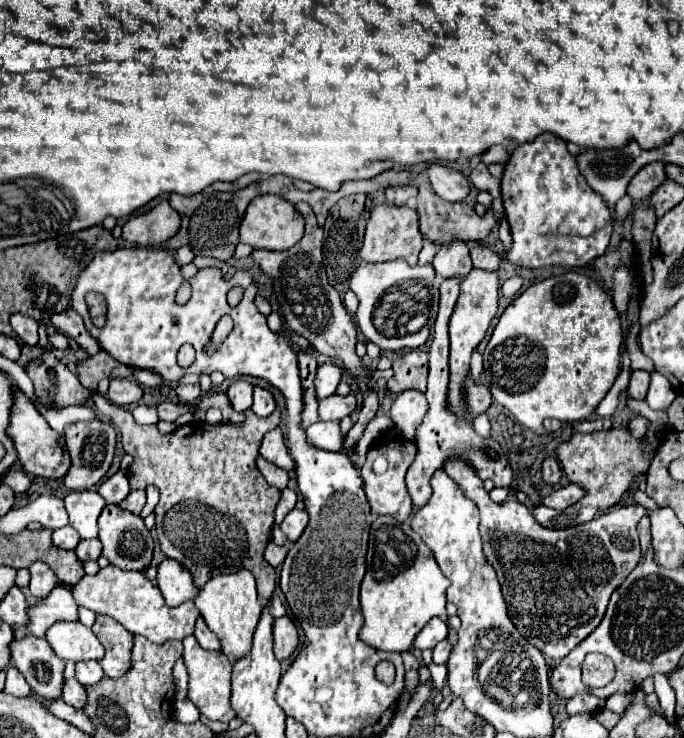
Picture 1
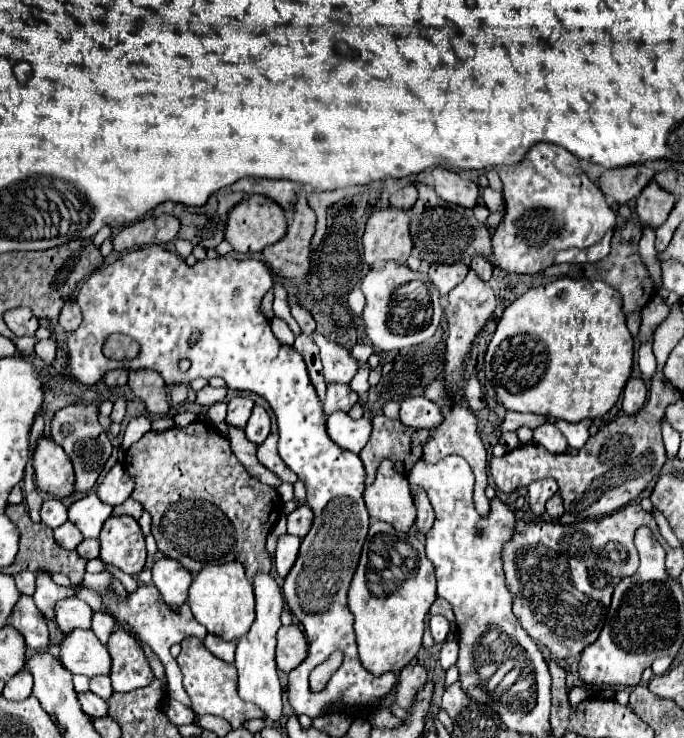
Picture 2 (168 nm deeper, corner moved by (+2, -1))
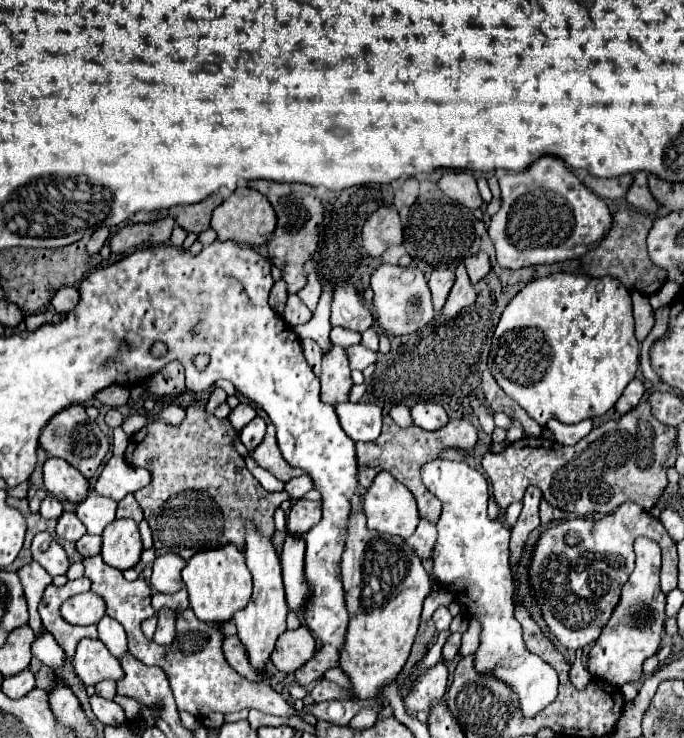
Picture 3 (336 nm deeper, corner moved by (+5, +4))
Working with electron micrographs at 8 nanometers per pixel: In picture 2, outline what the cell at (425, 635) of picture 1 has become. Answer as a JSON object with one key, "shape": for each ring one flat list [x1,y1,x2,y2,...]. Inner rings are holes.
{"shape":[[433,615,429,619,429,629,431,629,431,635,433,635,435,643,443,643,447,633,449,633,449,621,441,615]]}

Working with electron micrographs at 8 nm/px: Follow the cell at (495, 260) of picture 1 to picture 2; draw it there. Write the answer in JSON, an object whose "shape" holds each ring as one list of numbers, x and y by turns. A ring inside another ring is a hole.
{"shape":[[477,255,477,257,473,257,473,261,471,261,471,269,473,269,483,281,489,281,491,271,493,271,493,265,491,265,485,257]]}

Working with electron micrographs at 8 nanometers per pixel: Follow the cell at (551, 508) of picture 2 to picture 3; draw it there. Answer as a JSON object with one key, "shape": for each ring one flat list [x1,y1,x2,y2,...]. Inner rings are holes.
{"shape":[[546,500,540,502,540,520,542,520,542,526,548,526,554,520,562,520,562,518,568,518,568,512,550,506]]}

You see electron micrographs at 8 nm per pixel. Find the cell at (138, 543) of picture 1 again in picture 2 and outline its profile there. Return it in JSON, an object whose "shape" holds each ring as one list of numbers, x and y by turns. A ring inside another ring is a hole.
{"shape":[[111,515,103,529,101,529,101,559,105,563,111,563,115,567,119,567,123,573,129,573,129,575,137,575,143,565,145,565,145,557,147,557,147,551,145,551,145,537,141,533,141,527,135,519,129,519,127,515]]}

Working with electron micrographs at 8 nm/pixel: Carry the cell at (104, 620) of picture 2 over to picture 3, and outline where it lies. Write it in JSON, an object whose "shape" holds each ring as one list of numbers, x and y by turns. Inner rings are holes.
{"shape":[[104,616,98,622,98,634,100,634,100,640,106,644,106,648,116,658,122,658,126,654,126,632,114,618]]}

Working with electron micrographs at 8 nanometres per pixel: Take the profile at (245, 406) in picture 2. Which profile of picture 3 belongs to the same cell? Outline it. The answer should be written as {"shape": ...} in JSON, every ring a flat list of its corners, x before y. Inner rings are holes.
{"shape":[[238,404,238,406,230,412,228,420,230,420,232,426,240,432,240,430,242,430,254,416,256,416,256,410,254,410,250,404]]}

